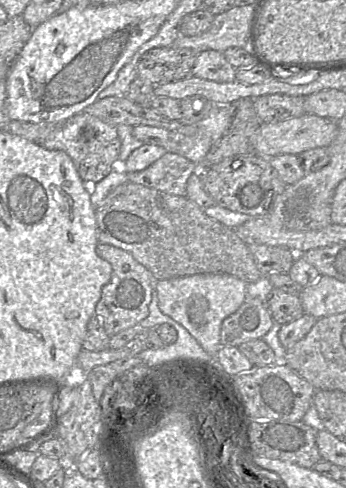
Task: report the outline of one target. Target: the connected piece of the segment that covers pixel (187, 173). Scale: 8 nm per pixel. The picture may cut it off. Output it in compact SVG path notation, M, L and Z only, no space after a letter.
M165 153L146 169L128 172L129 182L157 189L175 195L186 195L186 184L189 177L198 169L198 165L176 153Z

